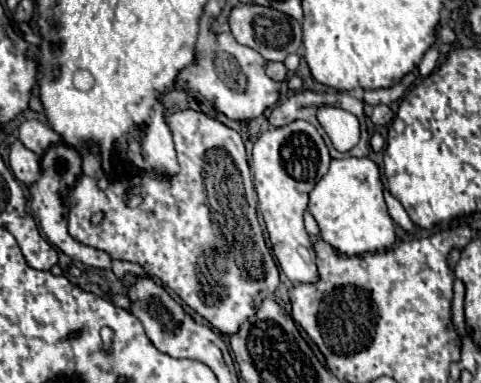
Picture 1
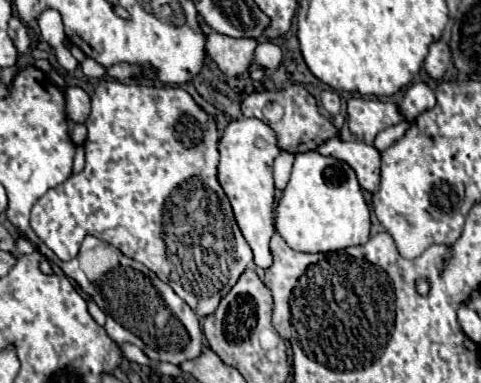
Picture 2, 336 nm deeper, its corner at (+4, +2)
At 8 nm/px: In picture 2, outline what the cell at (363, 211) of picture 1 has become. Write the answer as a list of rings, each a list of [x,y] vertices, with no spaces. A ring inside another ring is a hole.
[[[307,151],[295,157],[291,179],[275,209],[275,229],[295,251],[327,253],[369,241],[371,211],[355,171],[339,159]]]

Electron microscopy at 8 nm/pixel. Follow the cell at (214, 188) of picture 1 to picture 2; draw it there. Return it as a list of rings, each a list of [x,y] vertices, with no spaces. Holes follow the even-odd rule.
[[[101,81],[95,89],[95,95],[91,97],[93,107],[91,107],[91,115],[87,119],[87,141],[85,141],[85,169],[81,173],[75,173],[71,179],[67,179],[65,183],[49,189],[31,209],[31,229],[37,233],[37,237],[61,259],[61,261],[71,261],[77,257],[79,253],[79,245],[87,235],[93,235],[97,239],[103,239],[107,243],[111,243],[113,247],[117,247],[121,253],[125,253],[131,259],[137,259],[139,263],[143,263],[147,269],[151,269],[153,273],[157,273],[157,277],[161,281],[165,281],[167,285],[171,285],[171,289],[201,317],[213,315],[213,311],[219,307],[221,297],[225,297],[229,293],[229,289],[237,283],[237,279],[245,273],[247,267],[253,265],[253,253],[251,247],[247,245],[247,241],[241,235],[241,229],[237,227],[237,221],[233,217],[233,209],[231,203],[217,179],[217,163],[219,163],[219,151],[217,151],[217,143],[219,143],[219,135],[217,135],[217,127],[215,127],[215,119],[213,115],[205,113],[195,101],[193,97],[183,91],[181,87],[169,87],[169,89],[155,89],[155,87],[147,87],[147,85],[125,85],[125,83],[111,83],[111,81]]]

